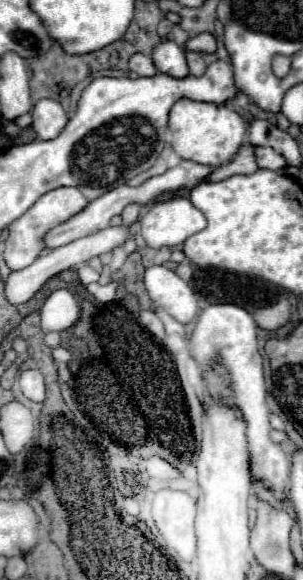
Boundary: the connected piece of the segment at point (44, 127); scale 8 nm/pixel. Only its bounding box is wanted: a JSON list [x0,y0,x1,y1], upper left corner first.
[33,99,69,139]

